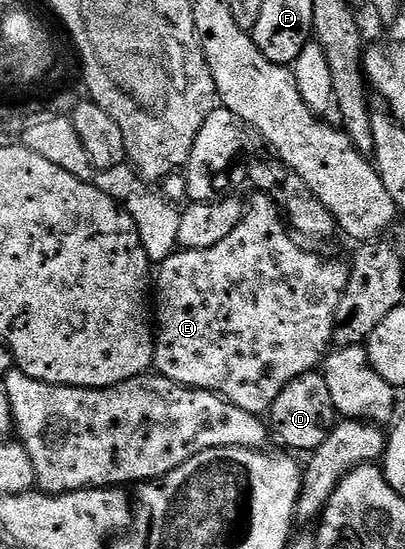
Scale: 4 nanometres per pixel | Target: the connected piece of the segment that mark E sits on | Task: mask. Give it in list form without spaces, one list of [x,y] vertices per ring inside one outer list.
[[[256,191],[252,195],[252,205],[250,201],[244,210],[244,218],[240,220],[238,227],[234,227],[234,231],[230,231],[230,235],[226,235],[226,239],[222,239],[222,243],[214,243],[214,247],[205,249],[176,251],[158,265],[160,274],[157,277],[155,274],[154,277],[154,369],[160,376],[174,383],[216,393],[234,403],[234,407],[242,407],[242,411],[264,415],[271,410],[274,399],[282,395],[282,387],[286,387],[286,383],[298,379],[298,375],[313,372],[329,352],[332,345],[332,324],[336,318],[340,297],[344,294],[348,282],[349,266],[340,261],[334,262],[333,265],[323,265],[318,254],[304,250],[307,248],[290,232],[279,207],[267,194]]]

